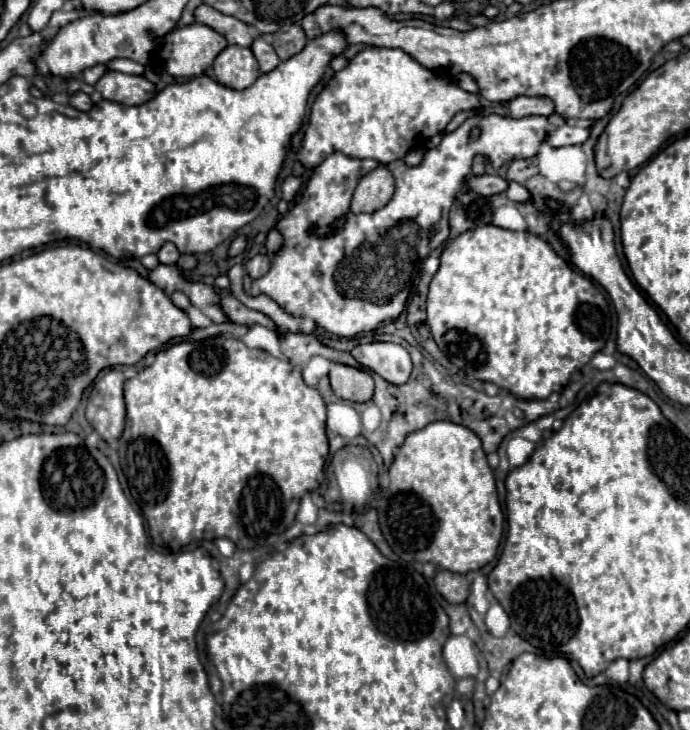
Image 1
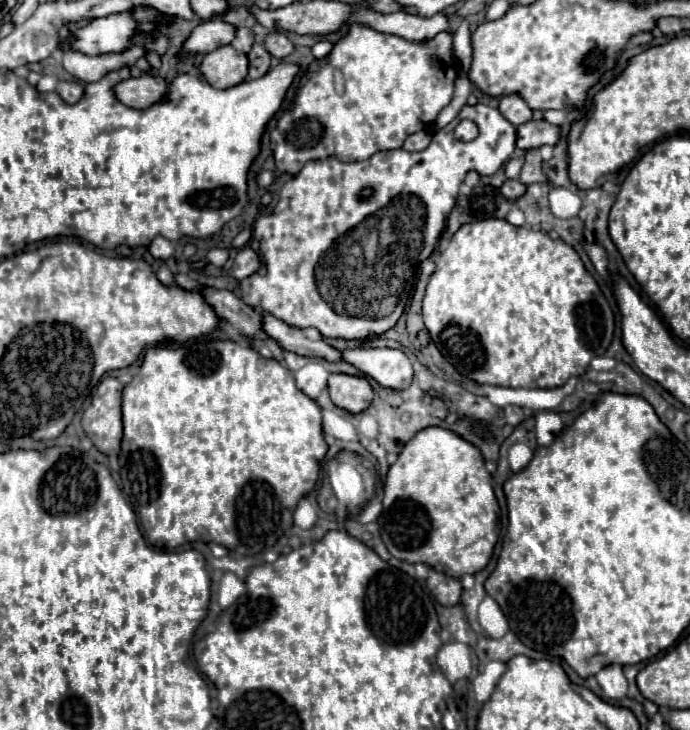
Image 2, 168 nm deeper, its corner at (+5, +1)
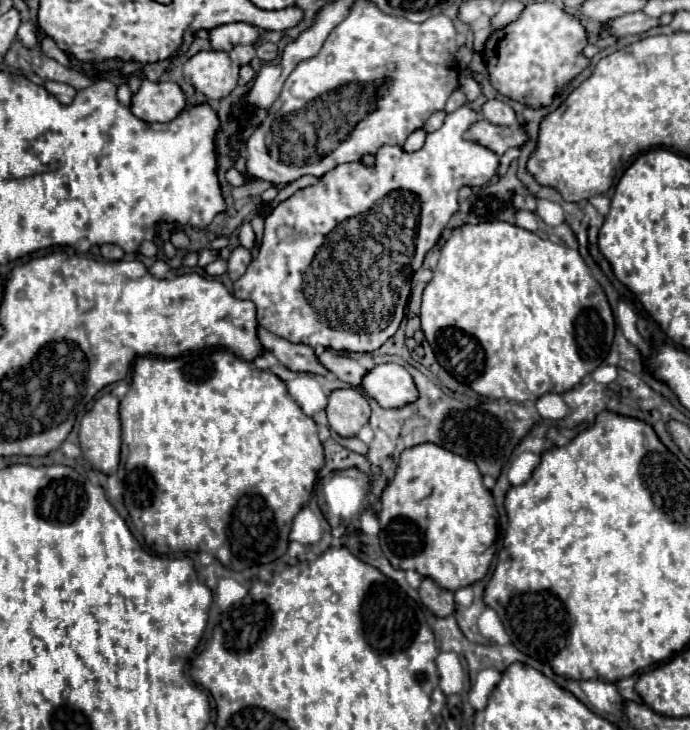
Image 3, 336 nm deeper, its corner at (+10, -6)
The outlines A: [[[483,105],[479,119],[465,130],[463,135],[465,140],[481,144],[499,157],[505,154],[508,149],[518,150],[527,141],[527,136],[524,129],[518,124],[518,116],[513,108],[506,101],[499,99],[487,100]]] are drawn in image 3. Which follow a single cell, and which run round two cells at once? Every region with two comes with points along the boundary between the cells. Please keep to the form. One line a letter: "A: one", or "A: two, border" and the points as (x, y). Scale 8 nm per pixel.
A: two, border (480, 117), (498, 125), (517, 124)

